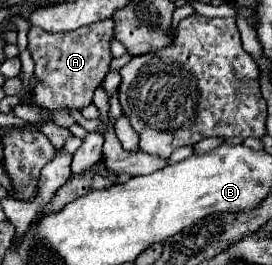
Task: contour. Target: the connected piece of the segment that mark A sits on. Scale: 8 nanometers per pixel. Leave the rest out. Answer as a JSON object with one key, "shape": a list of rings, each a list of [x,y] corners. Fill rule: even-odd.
{"shape":[[[104,19],[68,33],[48,33],[38,27],[28,31],[28,49],[34,59],[34,75],[40,79],[38,87],[32,91],[34,105],[50,109],[54,123],[60,127],[74,125],[70,109],[82,109],[92,103],[96,87],[102,85],[108,75],[110,61],[110,39],[114,37],[114,21]]]}

